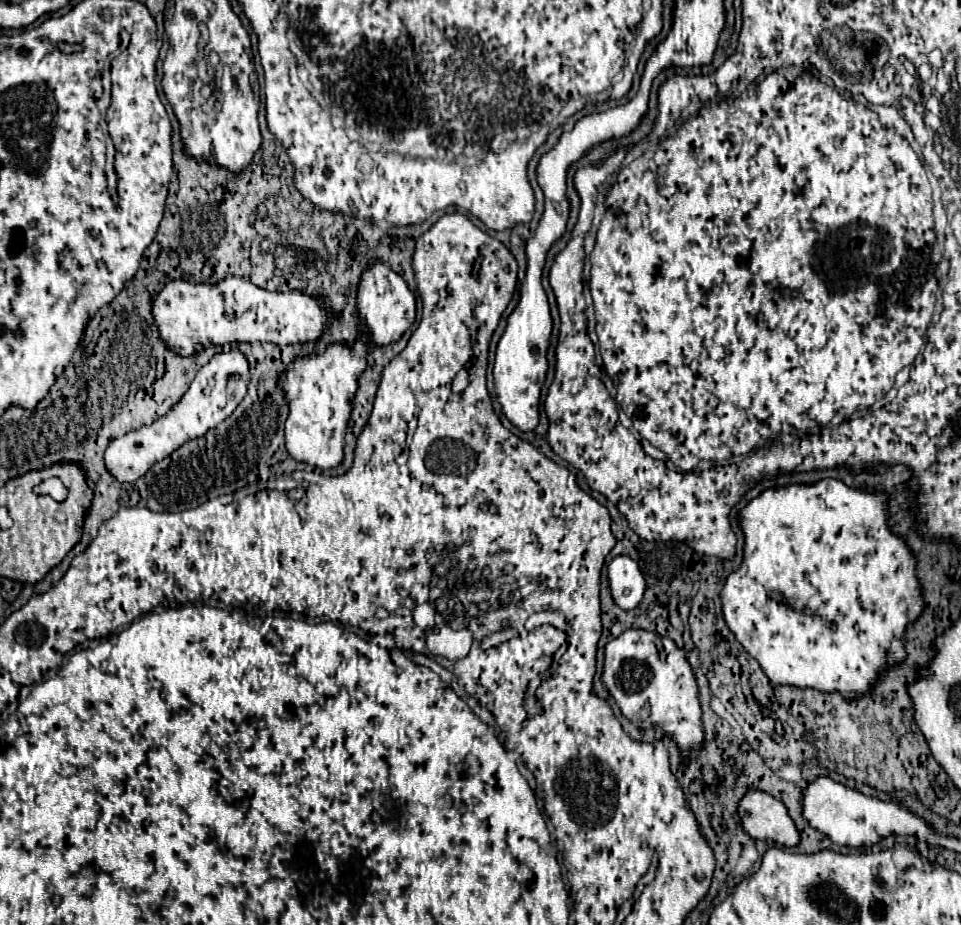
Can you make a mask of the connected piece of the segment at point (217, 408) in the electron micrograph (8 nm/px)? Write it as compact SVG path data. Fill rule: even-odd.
M237 348L225 350L215 354L193 378L187 394L181 398L177 406L163 418L155 420L151 426L143 426L135 432L125 434L123 438L117 438L111 442L111 446L105 450L105 462L107 470L115 474L119 482L135 482L139 476L143 476L155 460L161 460L169 456L173 450L177 450L183 442L189 438L203 436L209 428L215 428L219 422L223 422L227 416L233 414L237 404L247 394L247 386L251 382L249 362L245 354Z

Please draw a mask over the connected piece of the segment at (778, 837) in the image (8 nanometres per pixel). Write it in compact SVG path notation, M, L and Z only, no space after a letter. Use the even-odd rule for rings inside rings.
M751 790L751 794L745 794L739 816L745 832L755 840L769 840L787 848L801 840L785 804L767 792Z

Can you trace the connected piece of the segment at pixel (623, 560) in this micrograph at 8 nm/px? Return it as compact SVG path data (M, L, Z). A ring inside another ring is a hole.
M615 556L607 568L615 604L623 610L635 608L645 592L645 580L637 562L629 556Z

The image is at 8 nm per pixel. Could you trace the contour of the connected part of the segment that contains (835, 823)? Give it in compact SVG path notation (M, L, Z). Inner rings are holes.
M819 776L813 784L803 790L803 816L809 820L813 828L831 838L837 846L873 846L879 838L889 834L927 834L927 824L893 802L881 802L877 798L869 798L857 790L851 790L839 782L833 782L827 776Z

